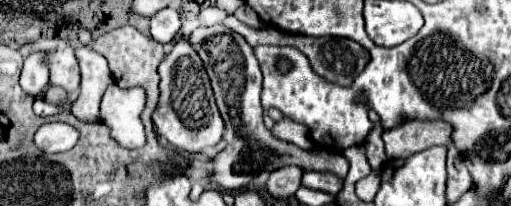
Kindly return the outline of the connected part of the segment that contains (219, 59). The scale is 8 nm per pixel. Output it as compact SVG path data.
M223 24L197 28L189 34L189 44L195 48L203 66L209 74L217 106L225 120L225 140L227 148L217 156L213 184L221 188L243 188L261 172L273 172L283 166L299 166L303 170L331 170L337 176L347 176L348 160L338 152L330 150L301 150L295 144L275 138L275 134L263 124L263 108L261 108L261 68L257 58L253 56L253 48L245 42L243 36L229 30Z

